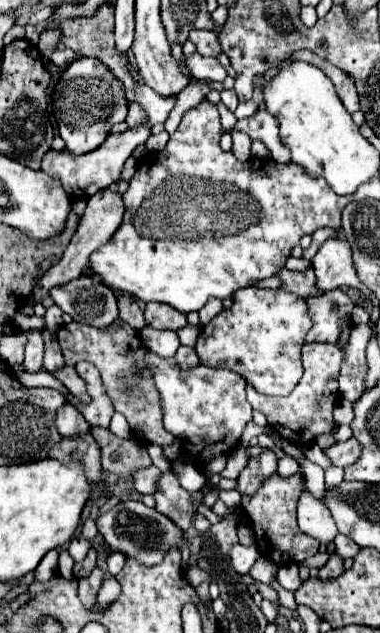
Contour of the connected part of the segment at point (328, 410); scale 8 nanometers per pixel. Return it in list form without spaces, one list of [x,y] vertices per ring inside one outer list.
[[[304,343],[302,347],[302,365],[304,377],[294,387],[294,391],[286,397],[270,397],[258,393],[250,383],[246,385],[246,395],[252,409],[266,415],[268,425],[284,439],[308,445],[314,443],[320,435],[334,435],[338,423],[334,421],[334,403],[338,399],[338,375],[340,375],[342,353],[332,343]]]

